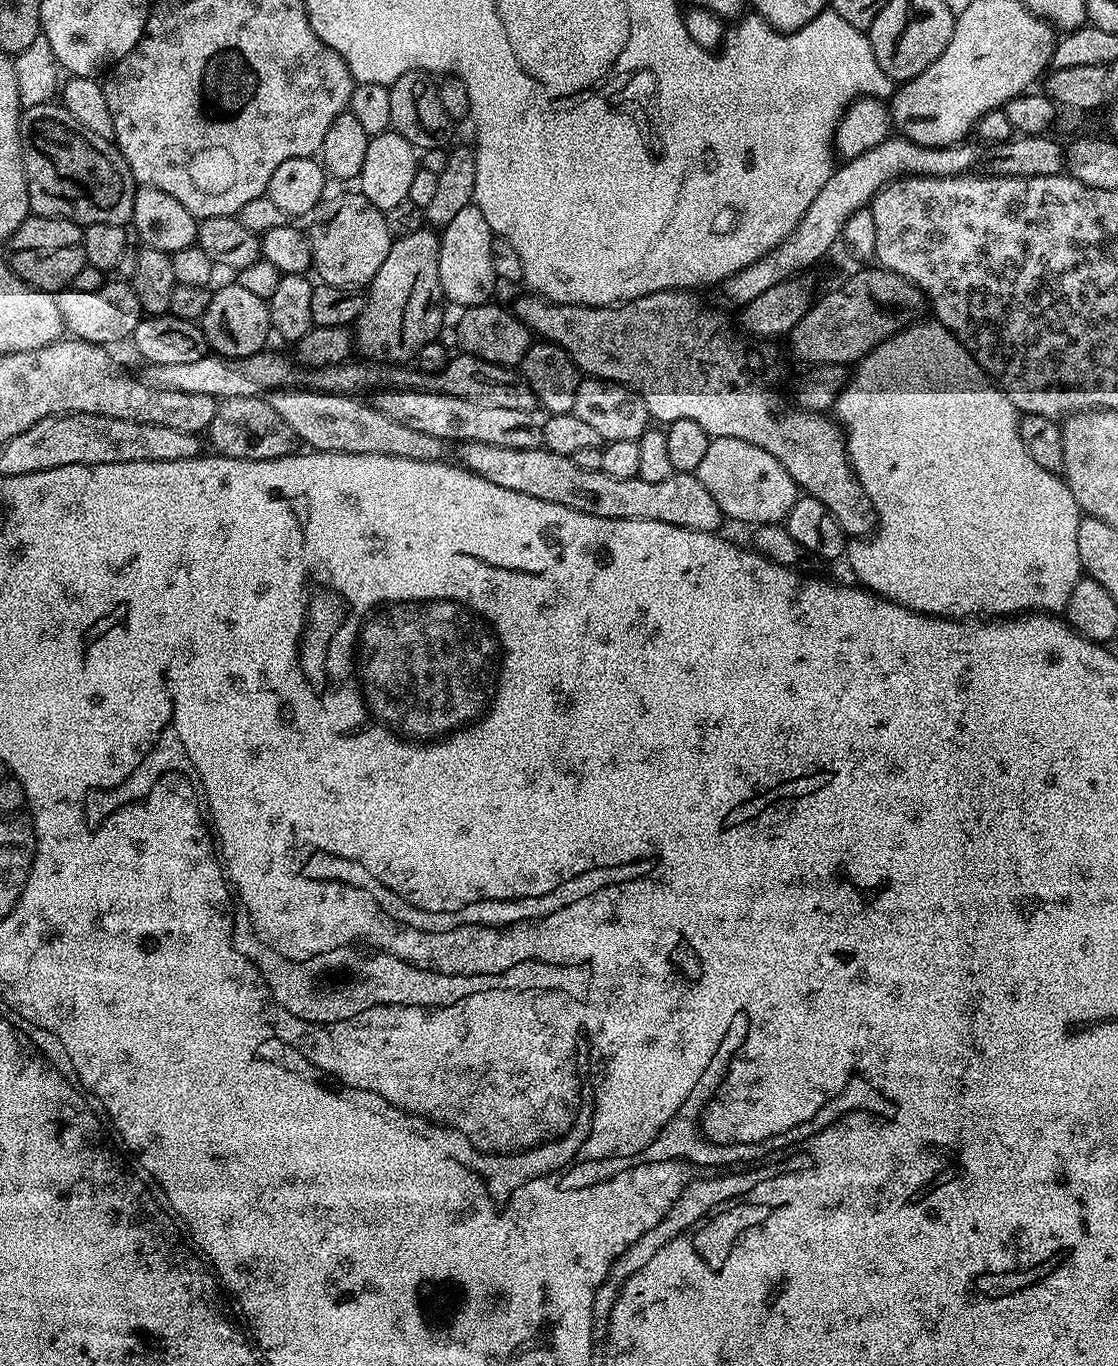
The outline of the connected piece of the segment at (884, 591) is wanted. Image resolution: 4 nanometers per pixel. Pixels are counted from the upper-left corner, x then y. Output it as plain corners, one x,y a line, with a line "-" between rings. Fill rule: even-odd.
915,322
909,324
899,333
889,337
888,340
882,341
875,349
855,365
854,371
851,373
850,379
844,385
842,391
838,394
834,405
834,419
841,428
844,429
846,443
848,446
848,461
852,463
852,469
856,471
858,482
862,482
862,490
866,490
866,494
870,498
870,502
876,511
876,519
878,521
878,531
875,533
871,542
864,542
860,548
860,552
856,552
852,556
852,572
857,576
859,583
863,587
873,591
881,598
887,598
897,602
903,601
904,588
908,588
908,597
906,603
908,607
915,612
922,612
925,616
942,616
945,618
1011,618
1017,614
1031,614
1033,612
1042,612
1045,614
1060,614
1065,611
1070,602
1070,594
1074,594
1074,586
1082,578
1082,569
1080,566
1080,555
1078,554
1078,526
1082,519
1082,511
1078,502
1074,500
1071,490
1068,489
1064,480
1055,472
1047,472
1042,470
1042,466
1038,466
1038,462
1034,462
1034,458
1030,458
1030,454
1026,450
1026,446
1020,437
1020,418
1021,413
1016,411
1016,407
1010,402
1010,398
998,387
991,379
986,378
976,359
971,356
968,349
960,343
960,339
955,332
949,332
942,325
935,322
922,324
923,322

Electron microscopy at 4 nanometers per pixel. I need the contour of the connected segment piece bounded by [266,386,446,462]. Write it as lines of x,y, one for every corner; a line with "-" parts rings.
303,386
277,388
266,396
268,405
280,415
290,430
294,430
297,441
304,440
309,449
317,452
337,452
338,454
378,454
390,458
406,458
418,462
443,461
445,441
434,438
434,434
422,434
401,426
386,418
373,408
371,403
362,401
352,394
338,392
318,392

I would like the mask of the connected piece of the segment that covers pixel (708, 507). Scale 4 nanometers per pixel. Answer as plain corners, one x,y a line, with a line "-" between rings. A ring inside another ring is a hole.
466,442
456,444
454,450
459,467
486,478
486,482
494,482
494,486
518,490
518,494
530,494
530,498
542,498
542,502
570,506
586,514
619,520
670,522
670,526
699,532
716,532
722,521
718,502
710,498
710,490
702,486
695,474
678,472
666,478
666,482
642,482
639,478
623,480
610,478
601,471
582,470
570,456
554,454
542,446
510,450
506,446
489,446
486,442

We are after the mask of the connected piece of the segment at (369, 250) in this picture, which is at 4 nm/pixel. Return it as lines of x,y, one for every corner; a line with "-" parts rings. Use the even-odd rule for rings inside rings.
360,191
331,196
317,204
316,211
310,216
312,225
306,228
312,247
312,268
320,275
319,279
330,286
367,289
382,262
386,262
394,238
386,226
384,213

